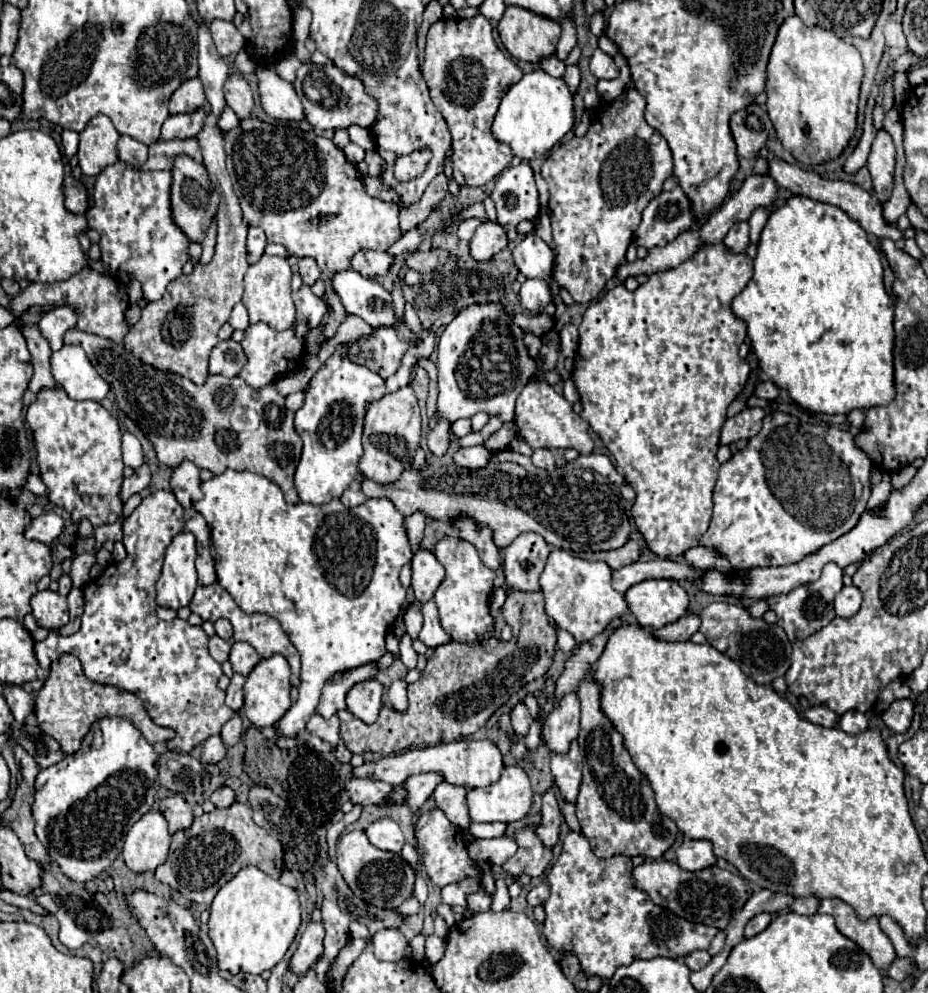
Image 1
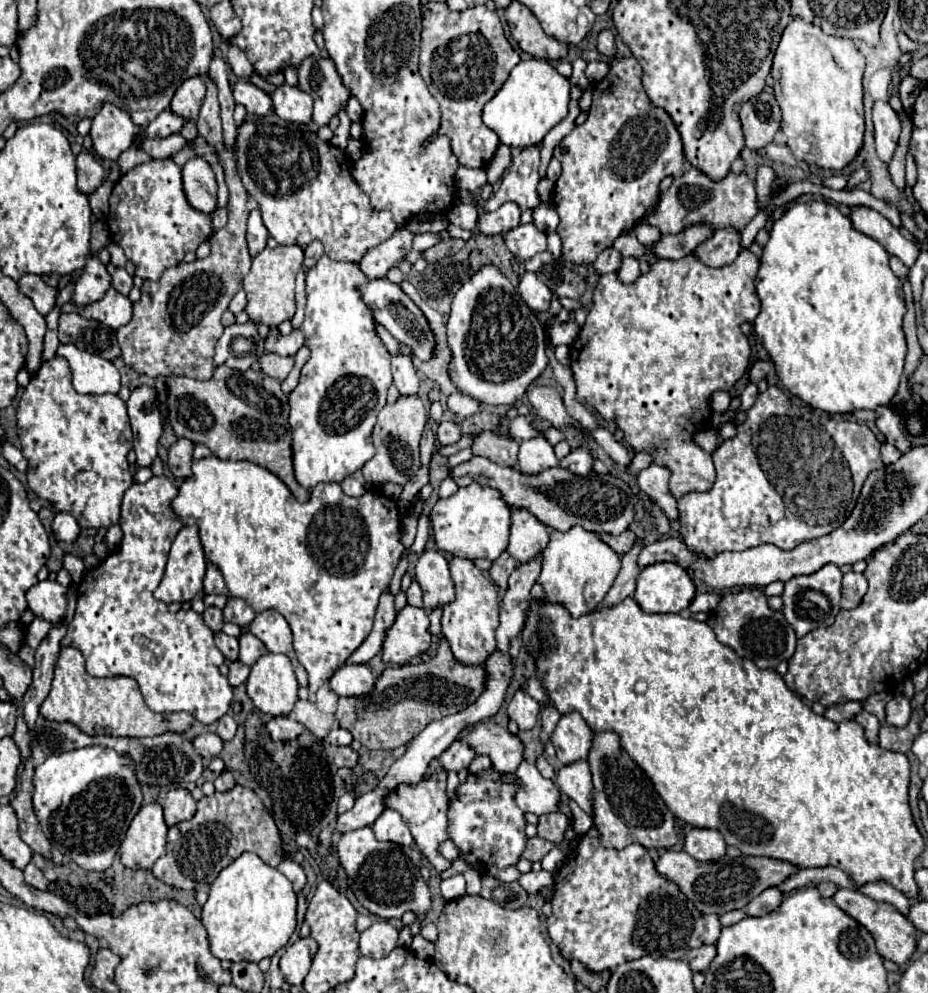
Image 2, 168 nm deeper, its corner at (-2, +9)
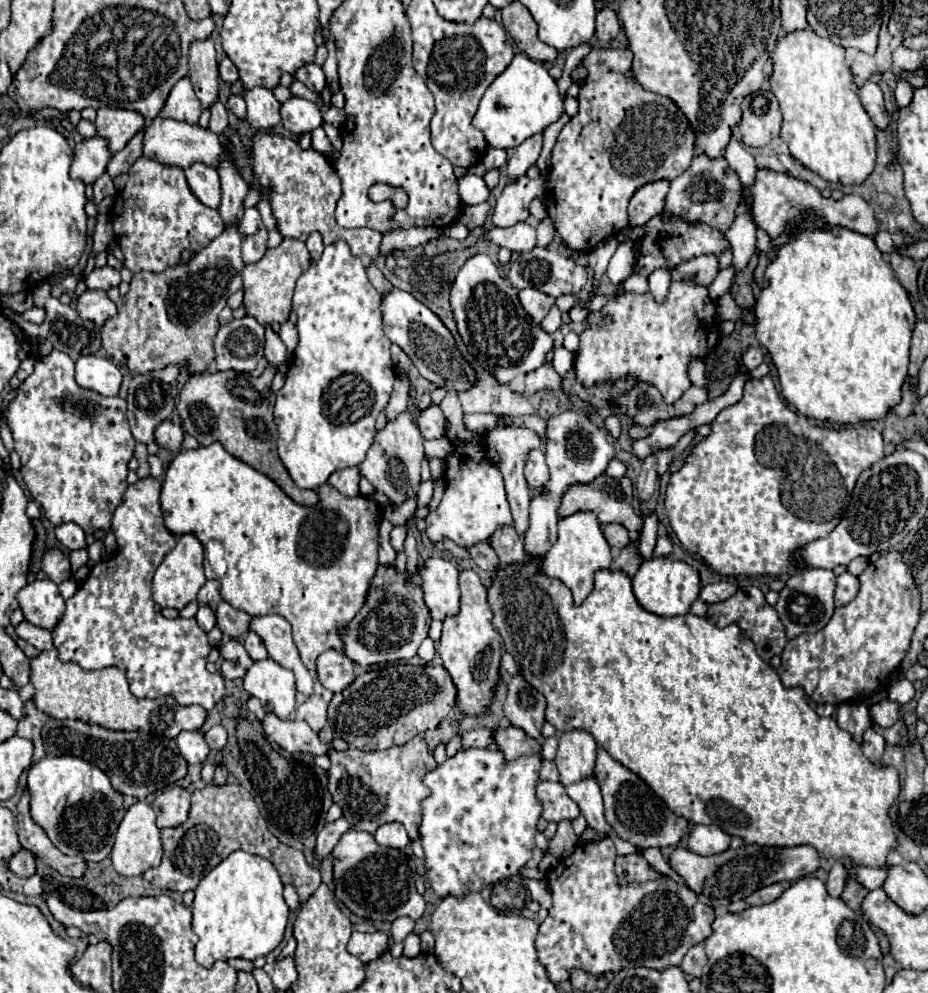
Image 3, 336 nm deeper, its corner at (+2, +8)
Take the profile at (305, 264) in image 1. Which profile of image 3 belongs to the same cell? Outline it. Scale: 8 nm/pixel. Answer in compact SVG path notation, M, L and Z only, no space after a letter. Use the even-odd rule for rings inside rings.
M311 233L311 235L307 237L305 243L307 243L307 249L309 249L309 253L311 253L311 259L317 261L319 255L323 253L323 241L321 241L321 235L319 235L319 233Z

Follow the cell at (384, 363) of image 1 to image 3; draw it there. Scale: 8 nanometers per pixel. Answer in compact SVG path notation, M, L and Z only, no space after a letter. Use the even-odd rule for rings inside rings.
M397 375L395 389L391 393L389 405L385 407L387 421L393 421L399 413L403 413L409 407L409 377L407 375Z

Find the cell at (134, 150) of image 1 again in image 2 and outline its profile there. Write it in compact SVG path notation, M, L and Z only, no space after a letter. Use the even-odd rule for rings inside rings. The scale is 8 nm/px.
M173 134L171 138L141 138L139 144L153 158L169 158L177 150L185 148L185 140L179 134Z

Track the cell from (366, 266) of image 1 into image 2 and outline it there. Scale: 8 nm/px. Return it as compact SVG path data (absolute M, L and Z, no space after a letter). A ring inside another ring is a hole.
M401 226L389 240L365 252L365 256L359 262L361 272L367 278L383 278L389 268L397 266L409 254L411 242L413 234Z

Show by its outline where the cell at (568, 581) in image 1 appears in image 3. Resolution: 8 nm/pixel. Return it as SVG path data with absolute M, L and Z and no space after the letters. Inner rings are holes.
M577 511L573 515L559 519L559 539L543 557L541 569L545 575L563 581L573 591L573 599L579 605L591 593L595 571L607 569L609 565L611 565L611 551L609 543L603 537L597 515L593 511Z

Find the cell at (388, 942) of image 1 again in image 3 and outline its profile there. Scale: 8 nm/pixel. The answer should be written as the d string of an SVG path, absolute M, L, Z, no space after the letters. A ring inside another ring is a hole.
M353 931L349 943L347 943L347 951L355 957L359 957L363 963L369 963L373 959L379 957L379 951L383 951L383 947L387 947L389 943L389 935L377 931L377 933L359 933Z

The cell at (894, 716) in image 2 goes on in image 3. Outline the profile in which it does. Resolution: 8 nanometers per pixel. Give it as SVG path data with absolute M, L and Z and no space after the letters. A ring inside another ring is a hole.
M883 699L883 701L869 707L869 715L871 715L871 721L875 725L891 727L895 723L895 719L899 717L899 703Z

